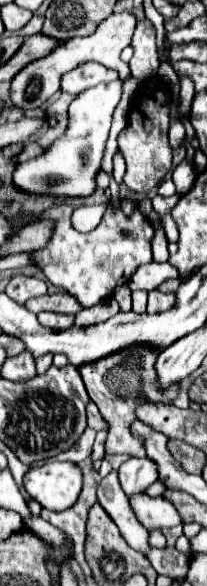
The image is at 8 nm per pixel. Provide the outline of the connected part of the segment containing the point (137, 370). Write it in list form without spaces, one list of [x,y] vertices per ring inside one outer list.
[[[141,347],[141,361],[139,353],[135,351],[119,351],[119,355],[111,355],[107,359],[99,359],[99,363],[87,363],[79,367],[91,401],[95,401],[109,425],[105,455],[143,457],[143,443],[139,443],[139,439],[135,439],[129,431],[129,423],[135,417],[135,403],[139,403],[139,399],[163,399],[163,403],[171,403],[179,393],[179,385],[171,387],[171,391],[155,391],[155,355],[159,355],[159,351]]]

